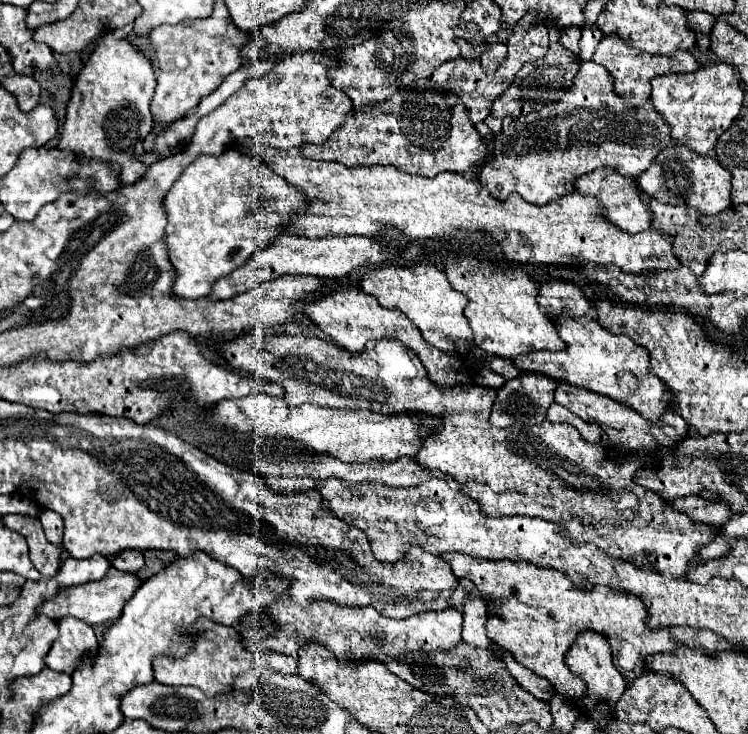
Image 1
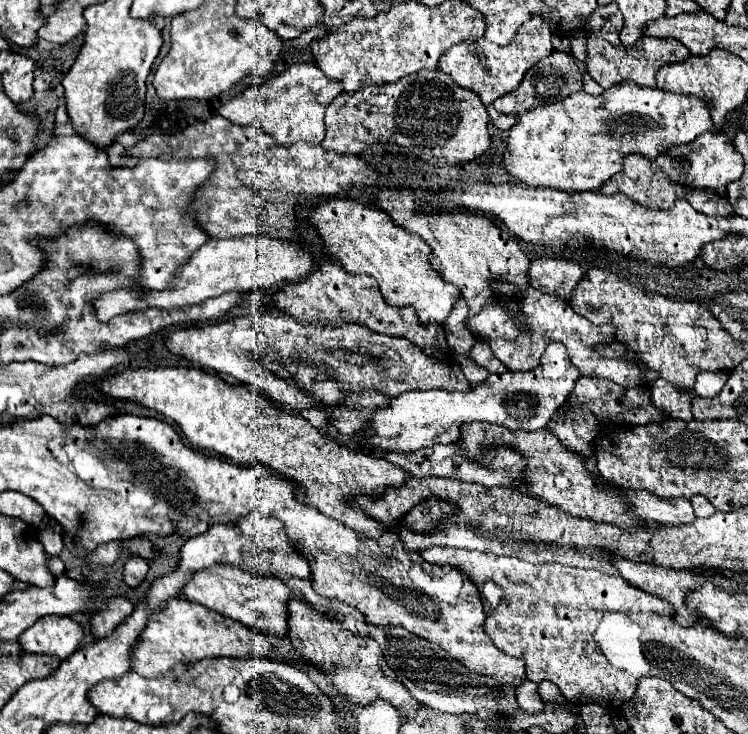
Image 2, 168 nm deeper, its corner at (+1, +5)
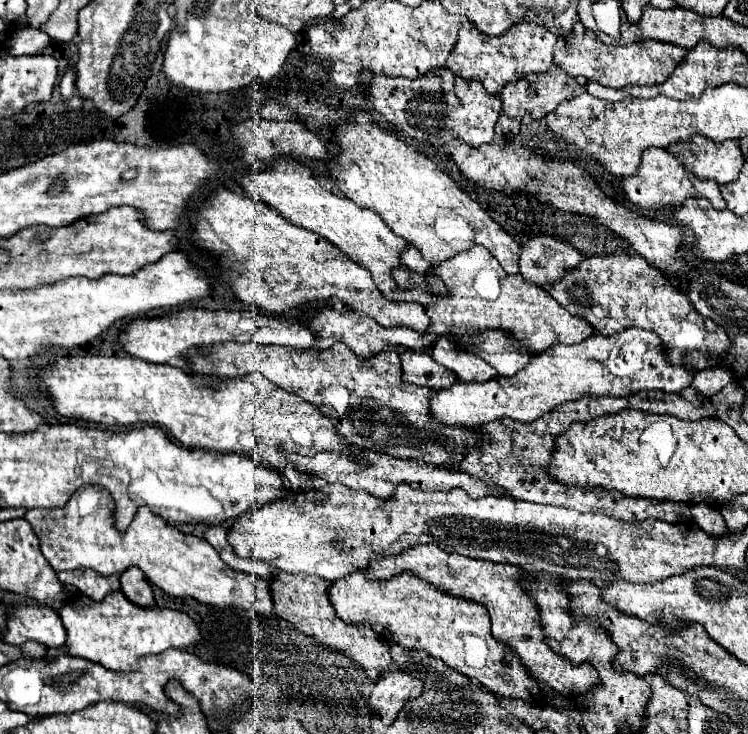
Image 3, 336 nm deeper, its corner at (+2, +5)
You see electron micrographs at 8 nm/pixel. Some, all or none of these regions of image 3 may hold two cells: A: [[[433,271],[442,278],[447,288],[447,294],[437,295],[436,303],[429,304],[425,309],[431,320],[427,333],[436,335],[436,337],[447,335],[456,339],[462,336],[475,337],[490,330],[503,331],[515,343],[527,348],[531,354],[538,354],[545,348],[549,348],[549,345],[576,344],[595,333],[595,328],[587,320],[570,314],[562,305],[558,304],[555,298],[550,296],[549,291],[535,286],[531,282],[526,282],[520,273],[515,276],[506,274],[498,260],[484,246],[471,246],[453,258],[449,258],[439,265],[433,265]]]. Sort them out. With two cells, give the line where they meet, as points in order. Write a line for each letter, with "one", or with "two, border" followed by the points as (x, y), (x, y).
A: one

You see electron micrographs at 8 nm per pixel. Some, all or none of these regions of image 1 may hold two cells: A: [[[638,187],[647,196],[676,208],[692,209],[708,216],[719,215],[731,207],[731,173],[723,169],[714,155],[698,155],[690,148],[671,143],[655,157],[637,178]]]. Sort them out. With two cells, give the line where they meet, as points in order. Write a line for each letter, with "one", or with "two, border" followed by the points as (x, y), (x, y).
A: one

